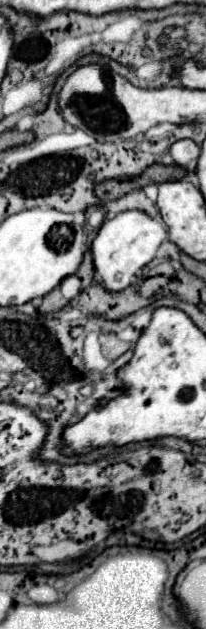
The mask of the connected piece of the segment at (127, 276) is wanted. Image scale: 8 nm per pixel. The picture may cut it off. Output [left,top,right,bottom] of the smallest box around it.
[91,209,167,291]

